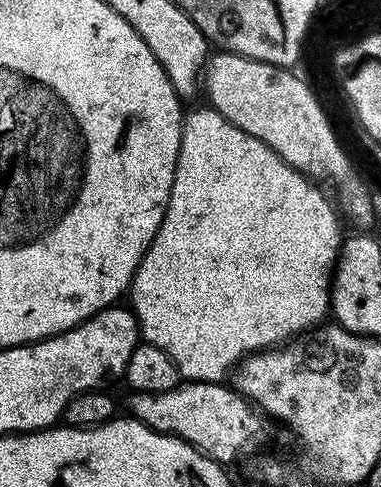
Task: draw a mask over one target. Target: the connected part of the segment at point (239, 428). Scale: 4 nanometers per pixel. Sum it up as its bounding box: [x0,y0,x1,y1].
[126,381,267,464]

